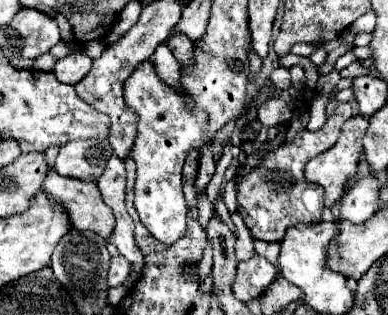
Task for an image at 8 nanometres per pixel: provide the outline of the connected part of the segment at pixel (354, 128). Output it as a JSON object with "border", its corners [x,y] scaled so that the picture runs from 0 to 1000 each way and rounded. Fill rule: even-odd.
{"border":[[[907,368],[902,381],[887,387],[887,406],[881,406],[876,438],[871,438],[871,457],[856,476],[840,476],[840,483],[820,489],[814,502],[804,502],[789,521],[789,540],[784,540],[789,571],[794,578],[814,578],[840,603],[840,622],[835,622],[835,654],[840,660],[851,660],[861,641],[871,641],[881,629],[887,584],[897,578],[897,565],[907,571],[907,546],[918,546],[918,521],[928,514],[928,495],[933,495],[933,438],[943,425],[943,406],[948,406],[948,375]]]}

